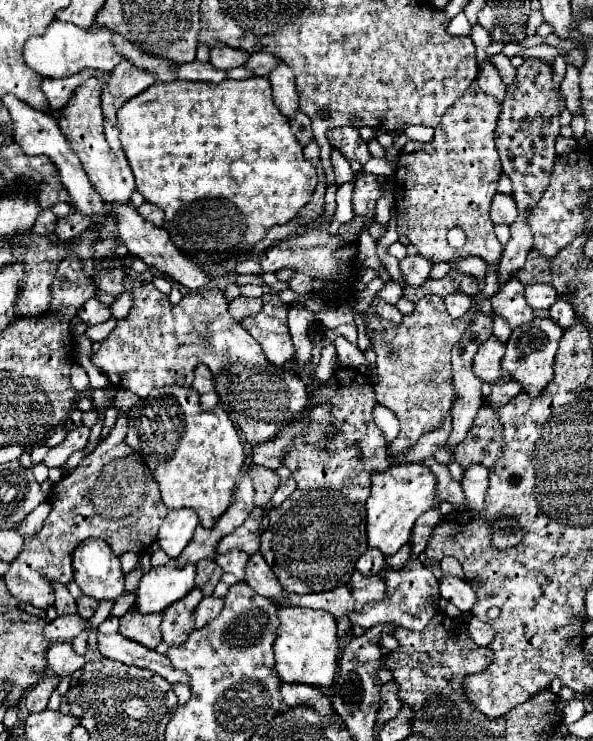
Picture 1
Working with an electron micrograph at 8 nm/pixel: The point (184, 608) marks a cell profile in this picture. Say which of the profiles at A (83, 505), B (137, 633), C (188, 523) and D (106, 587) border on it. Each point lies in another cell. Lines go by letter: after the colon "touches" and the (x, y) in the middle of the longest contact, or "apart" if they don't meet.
A: apart
B: touches (160, 626)
C: apart
D: apart

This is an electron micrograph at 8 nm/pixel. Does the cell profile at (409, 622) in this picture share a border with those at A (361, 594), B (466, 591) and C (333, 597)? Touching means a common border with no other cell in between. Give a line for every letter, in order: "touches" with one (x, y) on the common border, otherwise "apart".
A: touches (375, 600)
B: touches (438, 589)
C: touches (349, 618)

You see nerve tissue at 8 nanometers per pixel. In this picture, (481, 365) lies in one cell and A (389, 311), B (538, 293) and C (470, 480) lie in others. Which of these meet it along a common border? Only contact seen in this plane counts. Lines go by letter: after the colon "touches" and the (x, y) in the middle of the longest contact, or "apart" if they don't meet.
A: apart
B: apart
C: apart

